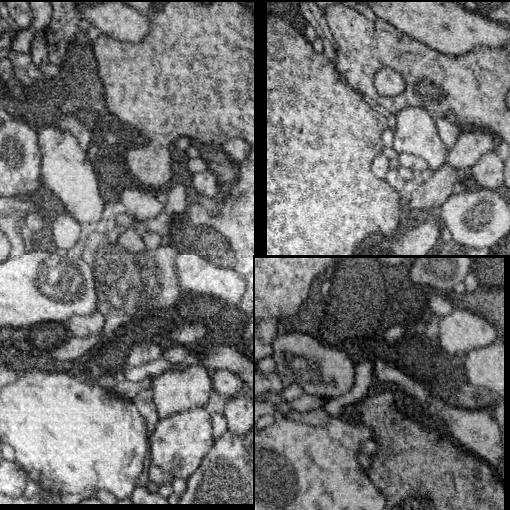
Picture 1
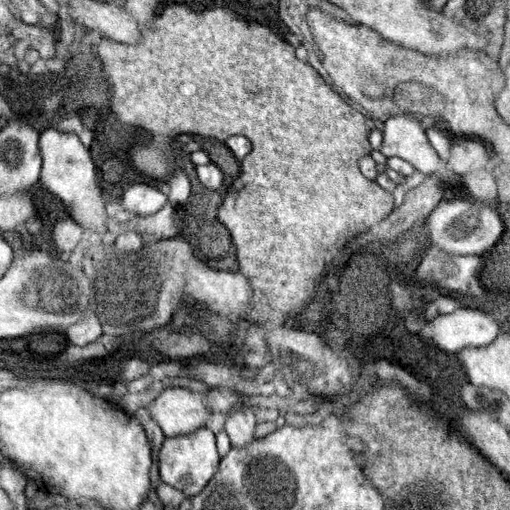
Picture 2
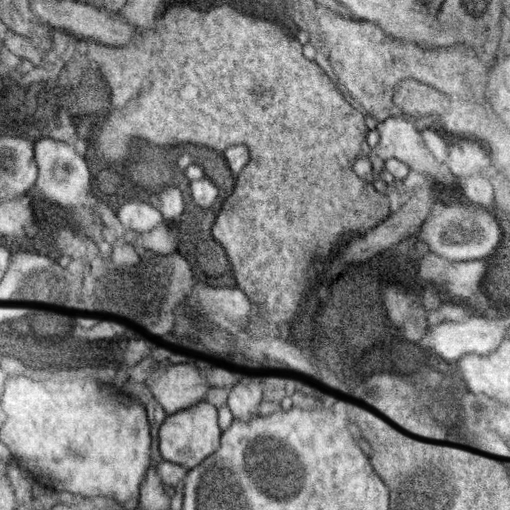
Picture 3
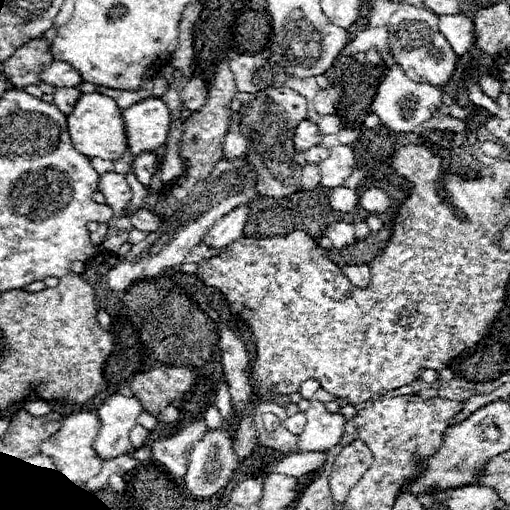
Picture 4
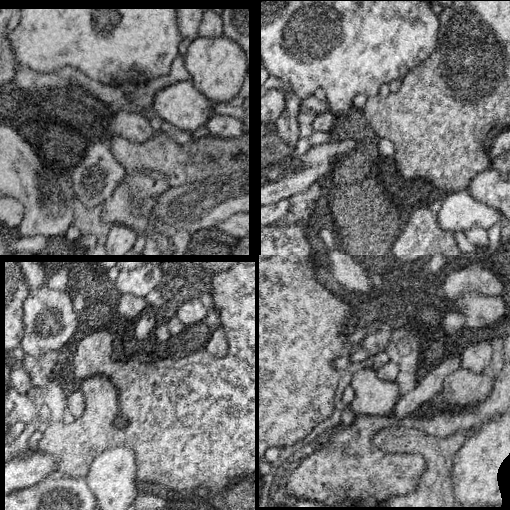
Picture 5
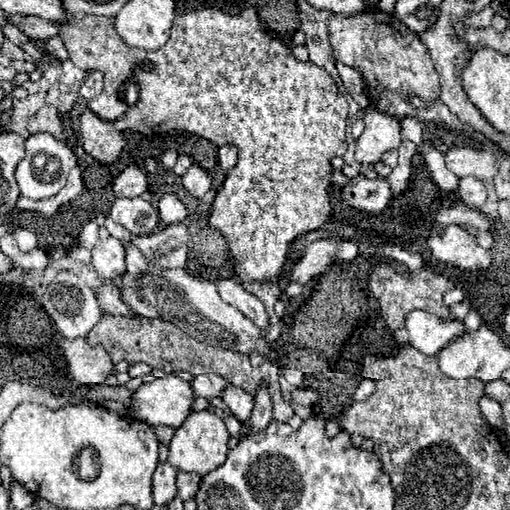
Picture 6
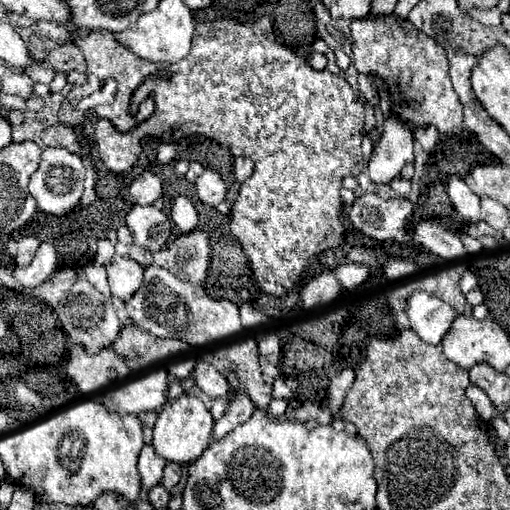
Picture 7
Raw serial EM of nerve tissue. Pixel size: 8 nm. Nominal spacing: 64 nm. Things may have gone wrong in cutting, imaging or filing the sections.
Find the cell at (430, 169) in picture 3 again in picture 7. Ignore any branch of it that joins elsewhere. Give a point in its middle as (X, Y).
(396, 147)

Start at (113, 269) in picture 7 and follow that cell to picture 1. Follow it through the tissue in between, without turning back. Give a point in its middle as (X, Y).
(128, 240)

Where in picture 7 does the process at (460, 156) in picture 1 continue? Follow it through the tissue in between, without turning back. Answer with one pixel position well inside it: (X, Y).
(505, 185)

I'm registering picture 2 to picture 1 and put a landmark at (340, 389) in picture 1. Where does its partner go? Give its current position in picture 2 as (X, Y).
(344, 389)

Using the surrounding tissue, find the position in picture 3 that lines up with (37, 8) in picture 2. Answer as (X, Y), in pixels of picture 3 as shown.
(29, 18)

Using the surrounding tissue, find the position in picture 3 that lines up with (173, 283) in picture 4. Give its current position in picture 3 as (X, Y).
(303, 339)

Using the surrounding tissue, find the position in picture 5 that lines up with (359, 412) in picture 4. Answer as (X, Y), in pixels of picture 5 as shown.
(340, 419)

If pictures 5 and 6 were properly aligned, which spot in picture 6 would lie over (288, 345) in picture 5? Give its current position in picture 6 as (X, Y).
(292, 164)

